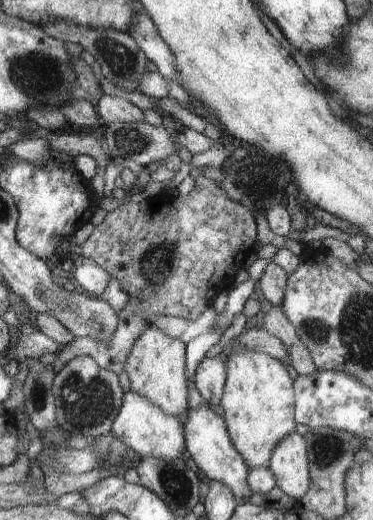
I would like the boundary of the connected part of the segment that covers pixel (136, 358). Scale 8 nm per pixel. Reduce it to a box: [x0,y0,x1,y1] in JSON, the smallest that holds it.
[126,324,189,418]

